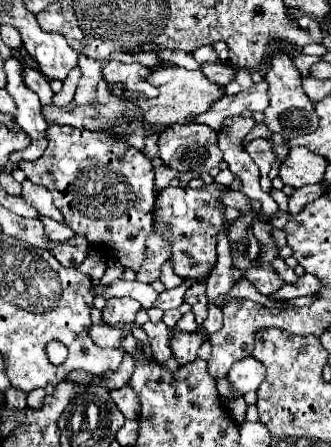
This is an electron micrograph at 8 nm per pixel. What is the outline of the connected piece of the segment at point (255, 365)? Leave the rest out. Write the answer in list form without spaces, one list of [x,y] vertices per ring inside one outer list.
[[[247,357],[247,359],[237,361],[227,373],[227,381],[231,385],[229,399],[237,399],[249,391],[257,391],[263,379],[265,379],[265,369],[261,367],[257,359]]]

